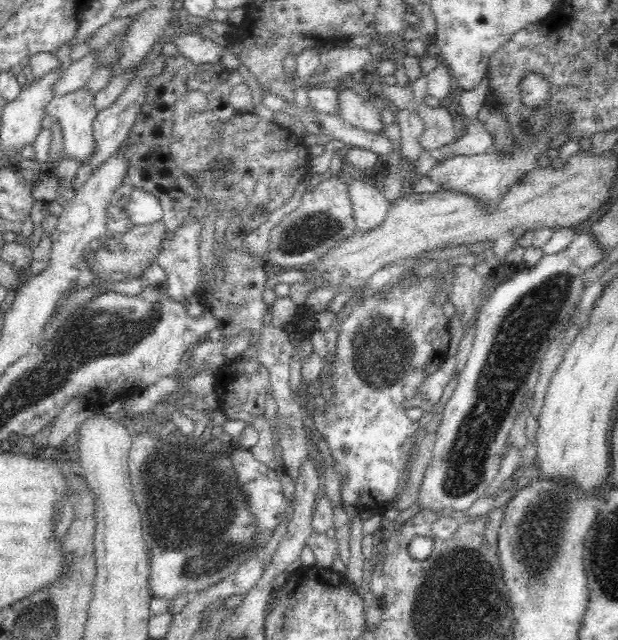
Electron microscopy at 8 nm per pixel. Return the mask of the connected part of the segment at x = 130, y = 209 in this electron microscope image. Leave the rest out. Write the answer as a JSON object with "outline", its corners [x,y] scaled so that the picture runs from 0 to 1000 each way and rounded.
{"outline":[[[225,294],[214,297],[202,322],[202,333],[214,353],[251,350],[251,347],[261,347],[264,339],[257,311]]]}

